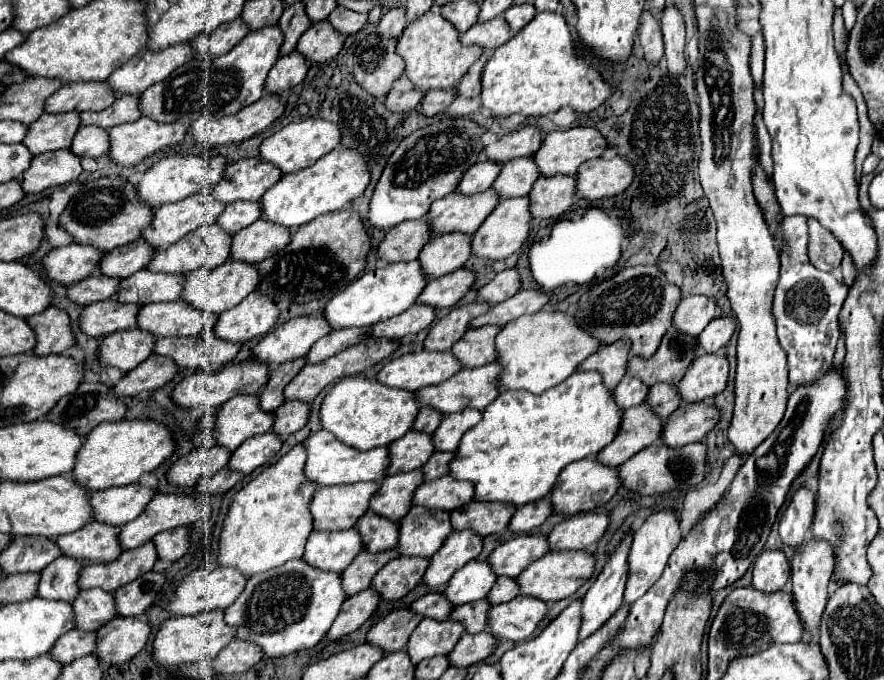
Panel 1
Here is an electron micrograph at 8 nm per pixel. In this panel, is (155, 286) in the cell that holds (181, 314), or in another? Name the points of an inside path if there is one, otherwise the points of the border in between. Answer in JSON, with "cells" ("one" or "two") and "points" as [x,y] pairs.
{"cells":"two","points":[[141,306],[149,305],[150,303],[172,302],[179,300]]}

